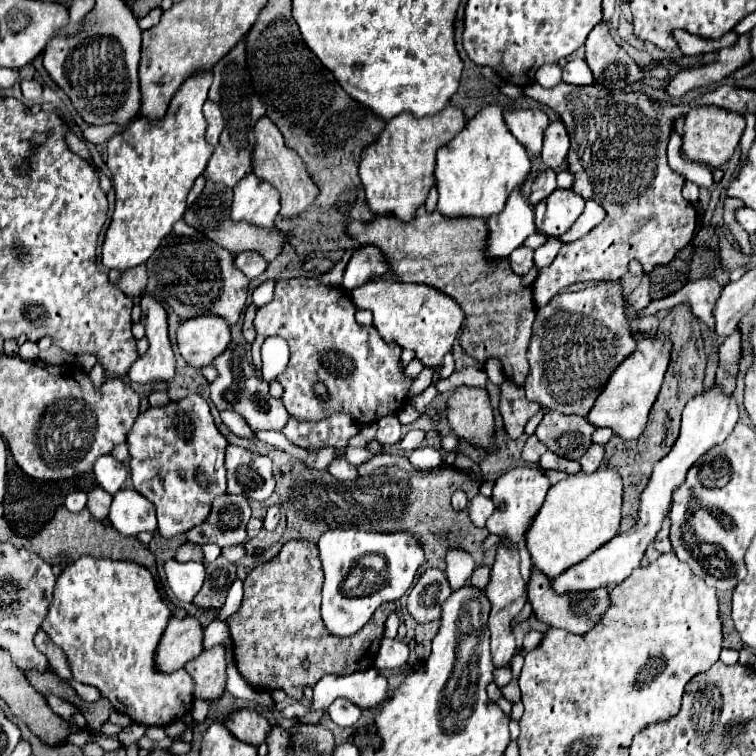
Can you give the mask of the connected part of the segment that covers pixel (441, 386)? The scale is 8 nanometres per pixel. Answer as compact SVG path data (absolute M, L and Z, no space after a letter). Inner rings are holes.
M468 367L468 369L462 369L462 371L454 371L448 379L434 381L435 387L438 387L438 391L452 391L456 389L458 385L468 385L468 387L482 387L486 389L488 385L488 377L482 369L476 369L476 367Z

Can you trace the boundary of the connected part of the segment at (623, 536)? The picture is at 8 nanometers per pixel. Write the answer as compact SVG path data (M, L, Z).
M714 385L710 391L704 391L700 397L694 397L688 401L688 405L682 411L682 427L680 427L680 437L676 439L674 447L670 453L660 459L650 475L650 481L646 489L640 495L640 507L638 507L638 519L634 527L626 533L618 533L612 537L612 541L604 543L604 547L596 549L588 559L580 561L580 565L574 565L566 569L560 577L552 581L552 589L560 595L568 593L580 593L580 591L592 591L598 587L608 587L608 585L618 585L622 583L636 567L640 567L640 561L644 557L646 547L654 541L658 535L664 519L668 517L672 509L672 493L676 487L684 483L684 477L688 469L714 445L720 445L734 429L738 421L738 405L734 397L724 397L720 389Z

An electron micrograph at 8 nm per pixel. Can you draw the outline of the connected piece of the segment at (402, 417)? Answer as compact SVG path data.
M409 404L404 405L400 411L398 411L397 416L401 425L408 425L419 418L422 413L418 413L416 409L412 409Z

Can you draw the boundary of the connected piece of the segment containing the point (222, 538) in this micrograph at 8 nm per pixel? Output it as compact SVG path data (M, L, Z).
M222 495L216 497L210 517L204 525L186 533L192 543L214 543L218 547L230 547L246 543L246 523L250 521L250 505L246 497Z

